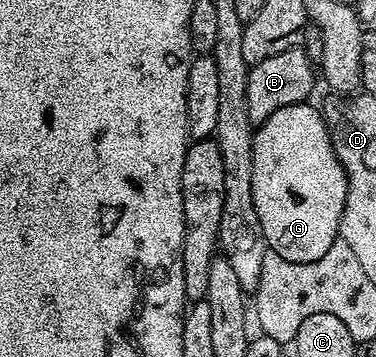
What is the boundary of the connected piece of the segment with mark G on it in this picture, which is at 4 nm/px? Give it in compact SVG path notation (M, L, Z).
M300 102L279 112L271 112L265 122L256 127L253 136L253 199L259 224L263 228L265 245L283 260L314 262L331 248L339 236L343 204L349 195L349 181L345 169L333 151L329 139L331 126L325 115L309 102Z

